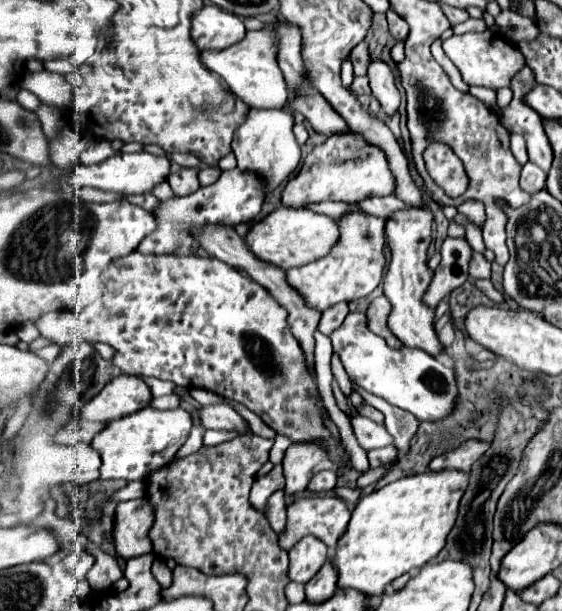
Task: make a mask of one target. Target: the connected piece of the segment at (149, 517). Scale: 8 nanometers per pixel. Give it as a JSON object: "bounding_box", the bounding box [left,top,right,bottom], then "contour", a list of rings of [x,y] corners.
{"bounding_box":[114,500,154,558],"contour":[[[128,500],[116,508],[114,540],[122,558],[132,558],[152,552],[150,528],[154,524],[154,506],[148,500]]]}

